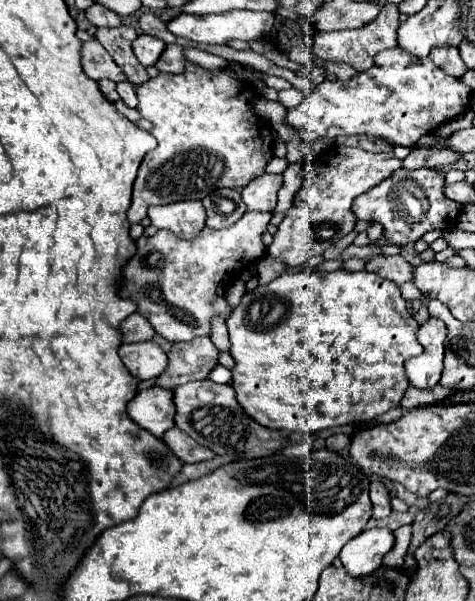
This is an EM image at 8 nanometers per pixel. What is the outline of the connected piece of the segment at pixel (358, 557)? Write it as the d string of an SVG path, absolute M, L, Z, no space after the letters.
M387 528L363 530L345 544L339 558L351 576L367 576L381 566L379 560L393 548L393 544L393 532Z

